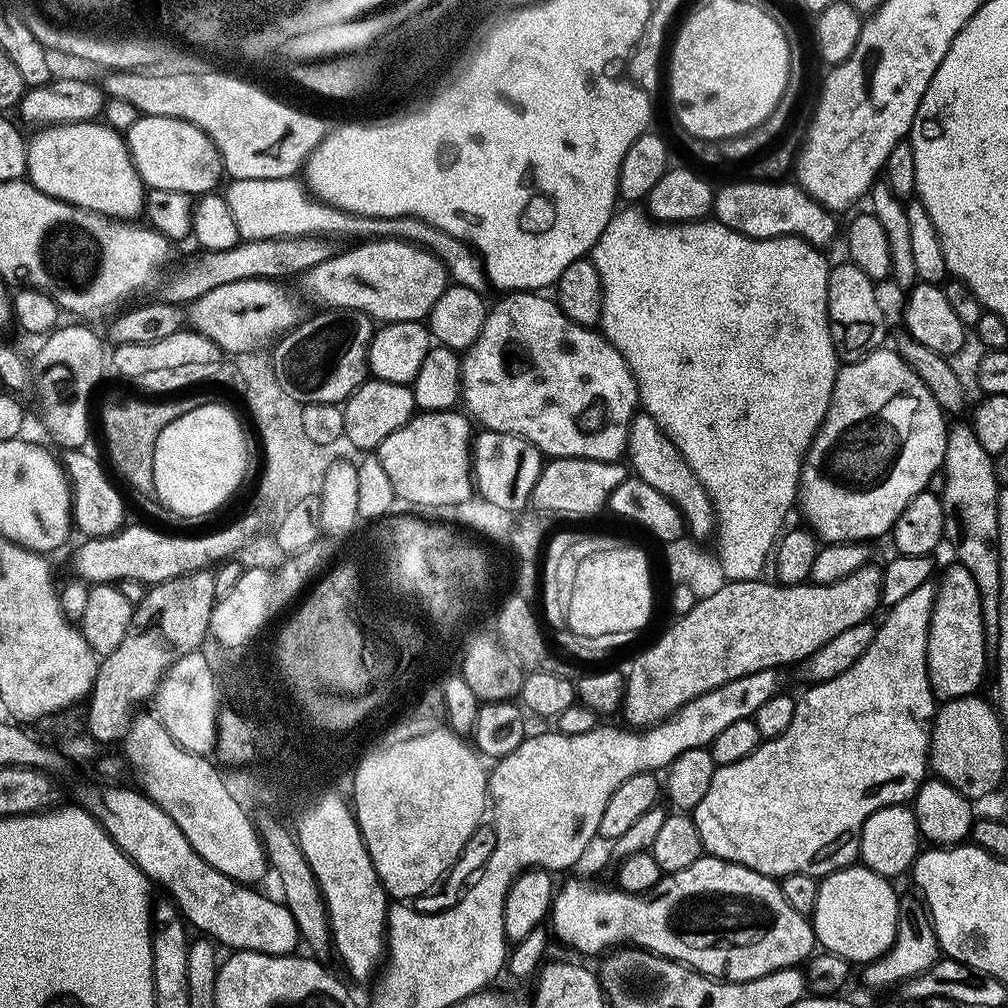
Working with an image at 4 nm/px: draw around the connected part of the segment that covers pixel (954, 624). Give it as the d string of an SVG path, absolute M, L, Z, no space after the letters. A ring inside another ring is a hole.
M954 566L944 576L944 581L939 581L936 594L936 610L932 619L930 630L930 646L928 647L928 673L932 683L932 693L937 701L947 702L977 695L981 691L984 679L988 676L988 655L990 649L987 646L986 628L983 625L982 598L978 585L970 570Z

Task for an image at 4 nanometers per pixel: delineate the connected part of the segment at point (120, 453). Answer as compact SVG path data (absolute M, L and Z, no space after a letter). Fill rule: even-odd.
M144 398L148 400L116 400L108 404L101 414L100 420L104 423L104 440L108 443L108 456L116 467L116 472L136 492L141 492L149 498L156 495L154 482L154 454L158 446L158 438L162 438L162 430L178 418L198 410L201 401L180 400L184 398L164 398L159 404L159 399Z

